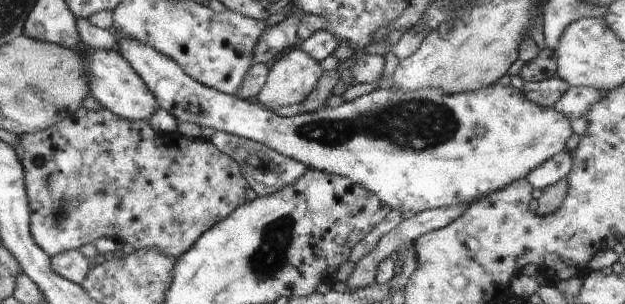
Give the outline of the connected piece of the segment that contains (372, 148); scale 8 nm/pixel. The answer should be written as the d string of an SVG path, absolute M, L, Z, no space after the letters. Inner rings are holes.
M119 33L115 35L118 52L142 76L161 107L176 119L259 142L308 168L349 178L375 194L385 206L403 213L473 203L501 188L509 187L510 183L525 178L534 167L565 151L565 144L573 134L569 117L555 108L533 103L523 90L511 84L492 84L479 91L456 94L435 88L403 91L394 85L386 89L377 87L371 93L344 102L339 107L323 105L314 112L281 117L256 100L239 99L191 79L176 61L134 37L119 36Z

